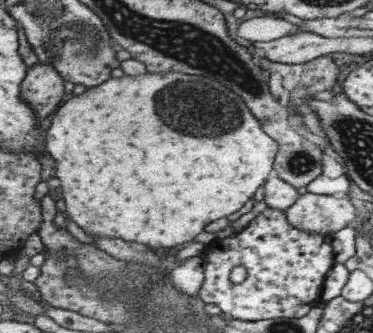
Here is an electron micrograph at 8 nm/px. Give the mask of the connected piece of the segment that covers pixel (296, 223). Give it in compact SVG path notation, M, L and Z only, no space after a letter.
M305 193L299 196L284 212L293 229L325 236L332 236L335 232L341 231L355 218L355 207L352 206L348 197L333 198L331 195L323 194Z

